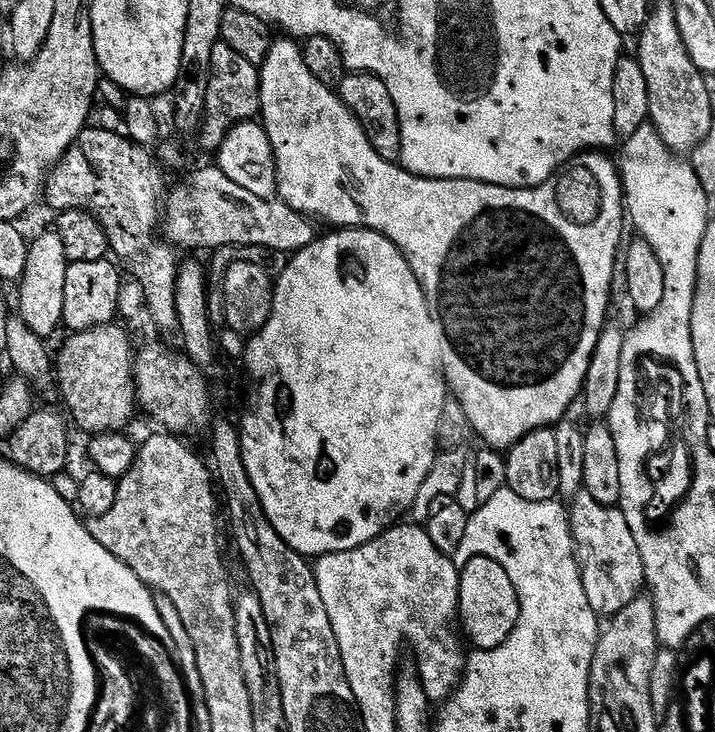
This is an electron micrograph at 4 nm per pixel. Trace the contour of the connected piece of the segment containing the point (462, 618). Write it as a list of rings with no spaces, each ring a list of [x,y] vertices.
[[[475,556],[463,565],[460,573],[459,604],[458,618],[461,629],[467,641],[470,644],[472,642],[477,651],[500,646],[517,625],[520,613],[517,591],[514,590],[506,570],[498,562],[485,556]]]

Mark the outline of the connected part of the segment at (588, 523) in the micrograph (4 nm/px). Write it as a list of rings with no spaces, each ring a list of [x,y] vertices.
[[[583,490],[571,501],[570,523],[572,543],[576,546],[576,558],[580,562],[580,577],[590,606],[601,618],[618,615],[641,595],[646,584],[642,554],[638,550],[638,542],[634,542],[634,534],[630,534],[626,518],[619,507],[603,505]]]

